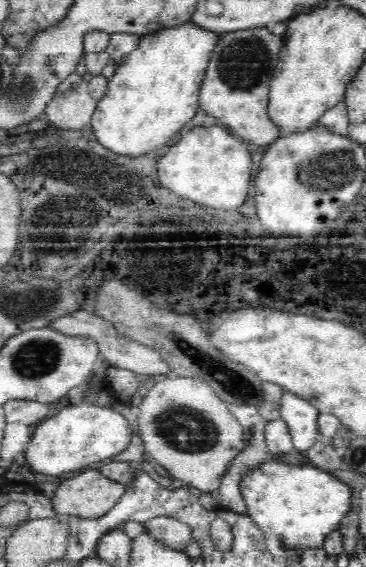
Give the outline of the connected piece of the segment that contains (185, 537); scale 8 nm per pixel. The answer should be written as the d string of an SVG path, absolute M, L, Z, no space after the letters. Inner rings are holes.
M161 515L148 519L144 526L147 533L153 534L157 541L163 541L173 549L184 551L187 548L187 542L192 541L191 527L172 516Z

